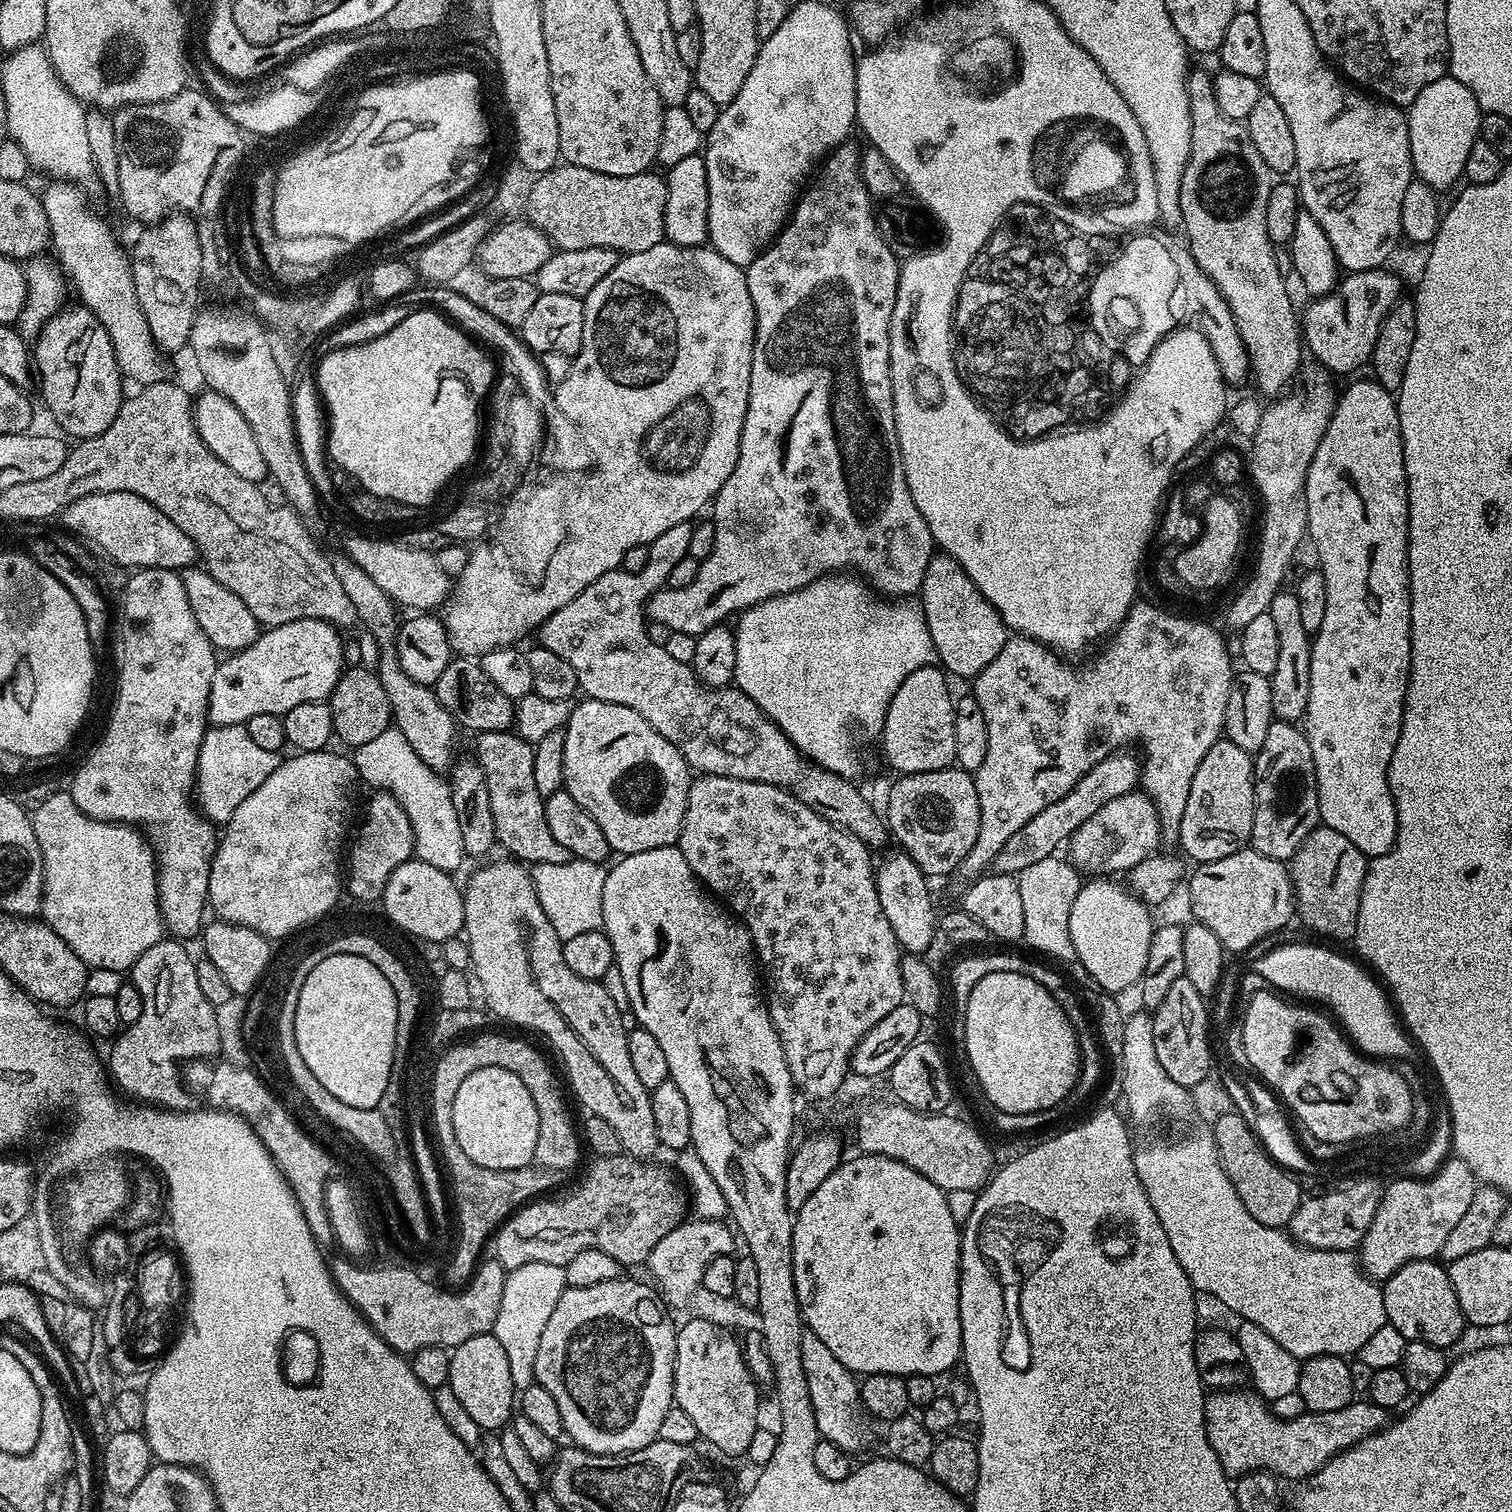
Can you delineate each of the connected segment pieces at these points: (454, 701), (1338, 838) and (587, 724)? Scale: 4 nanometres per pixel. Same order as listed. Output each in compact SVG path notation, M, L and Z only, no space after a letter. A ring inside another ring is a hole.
M456 658L442 670L442 678L438 678L434 691L440 704L452 715L461 729L469 728L472 734L482 732L506 732L516 723L516 706L514 701L490 678L486 678L486 670L482 670L479 662L472 658Z
M1318 826L1309 836L1304 839L1304 845L1292 855L1290 861L1290 875L1292 878L1292 891L1295 903L1298 905L1298 916L1301 916L1310 927L1332 940L1351 941L1356 934L1356 923L1358 922L1358 906L1362 898L1362 882L1368 873L1369 857L1354 846L1338 830L1330 830Z
M587 698L581 699L581 701L581 704L577 703L573 707L566 725L564 788L572 795L574 802L578 802L578 806L582 806L582 810L586 810L586 814L590 814L590 818L594 818L594 822L598 822L598 827L602 829L602 834L606 834L606 842L613 853L629 856L630 854L638 854L642 850L673 847L680 838L680 827L686 814L690 783L690 769L688 763L684 760L683 754L670 741L662 738L662 734L658 734L658 730L654 730L654 726L650 726L650 722L646 722L646 718L642 718L642 714L630 710L630 706L618 706L610 702L589 700Z

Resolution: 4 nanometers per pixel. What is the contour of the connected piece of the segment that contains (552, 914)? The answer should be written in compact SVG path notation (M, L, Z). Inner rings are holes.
M573 858L567 864L533 864L530 875L538 902L542 910L546 910L546 918L550 918L561 941L575 938L577 934L587 934L590 930L599 932L603 929L602 886L606 872L601 865Z

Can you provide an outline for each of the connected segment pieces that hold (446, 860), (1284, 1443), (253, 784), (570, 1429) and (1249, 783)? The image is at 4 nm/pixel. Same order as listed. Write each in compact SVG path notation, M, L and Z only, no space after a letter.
M390 726L373 741L353 749L352 761L363 783L365 781L374 786L373 789L387 791L403 806L411 820L413 853L417 859L449 874L465 861L461 826L451 787L439 773L430 770L423 762L400 728Z
M1243 1387L1216 1390L1204 1401L1206 1434L1229 1478L1263 1470L1280 1478L1307 1481L1330 1458L1381 1431L1390 1420L1389 1409L1367 1398L1353 1399L1342 1410L1306 1411L1296 1420L1280 1420L1255 1391L1244 1391Z
M242 724L230 726L212 726L205 732L202 738L202 746L198 754L198 766L196 767L195 795L198 797L198 808L213 825L227 825L228 819L274 774L274 770L282 762L277 753L270 750L261 750L250 739L247 727Z
M621 1278L610 1282L598 1282L598 1286L582 1286L581 1288L565 1288L562 1298L558 1298L558 1306L554 1306L554 1314L550 1314L550 1322L546 1322L546 1330L542 1330L542 1342L538 1346L538 1358L534 1358L534 1374L536 1383L541 1384L558 1405L562 1413L562 1422L567 1439L575 1447L584 1448L588 1452L596 1452L600 1456L619 1456L622 1452L633 1452L653 1444L658 1438L658 1426L662 1426L662 1418L674 1406L674 1354L676 1353L677 1325L667 1316L655 1287L651 1283L639 1284L636 1280Z
M1221 738L1206 750L1206 758L1198 765L1194 782L1190 782L1190 798L1186 798L1186 810L1182 813L1180 823L1179 847L1184 847L1183 855L1189 861L1209 864L1218 858L1226 858L1238 850L1249 847L1254 826L1254 806L1256 805L1256 777L1254 775L1253 753L1234 746L1226 738Z

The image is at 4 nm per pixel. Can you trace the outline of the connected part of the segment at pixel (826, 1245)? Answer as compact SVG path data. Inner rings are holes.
M856 1154L853 1160L845 1159L806 1198L806 1206L795 1213L792 1225L792 1265L794 1266L794 1286L800 1303L800 1313L804 1315L807 1331L818 1334L826 1347L834 1353L834 1358L842 1362L853 1374L873 1376L874 1374L894 1374L909 1377L914 1374L940 1378L943 1372L957 1367L961 1359L962 1322L960 1321L960 1238L961 1225L950 1214L948 1198L943 1188L934 1186L930 1178L922 1178L918 1170L910 1170L902 1162L885 1156Z

